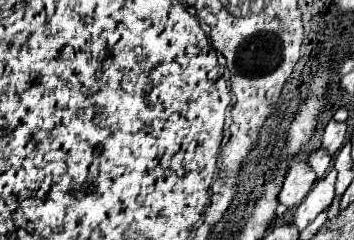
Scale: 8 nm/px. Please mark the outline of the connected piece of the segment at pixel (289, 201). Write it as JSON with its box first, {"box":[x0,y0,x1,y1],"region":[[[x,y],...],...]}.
{"box":[278,161,316,207],"region":[[[292,161],[286,171],[282,191],[278,193],[278,203],[286,207],[296,207],[308,195],[316,179],[316,173],[306,161]]]}

